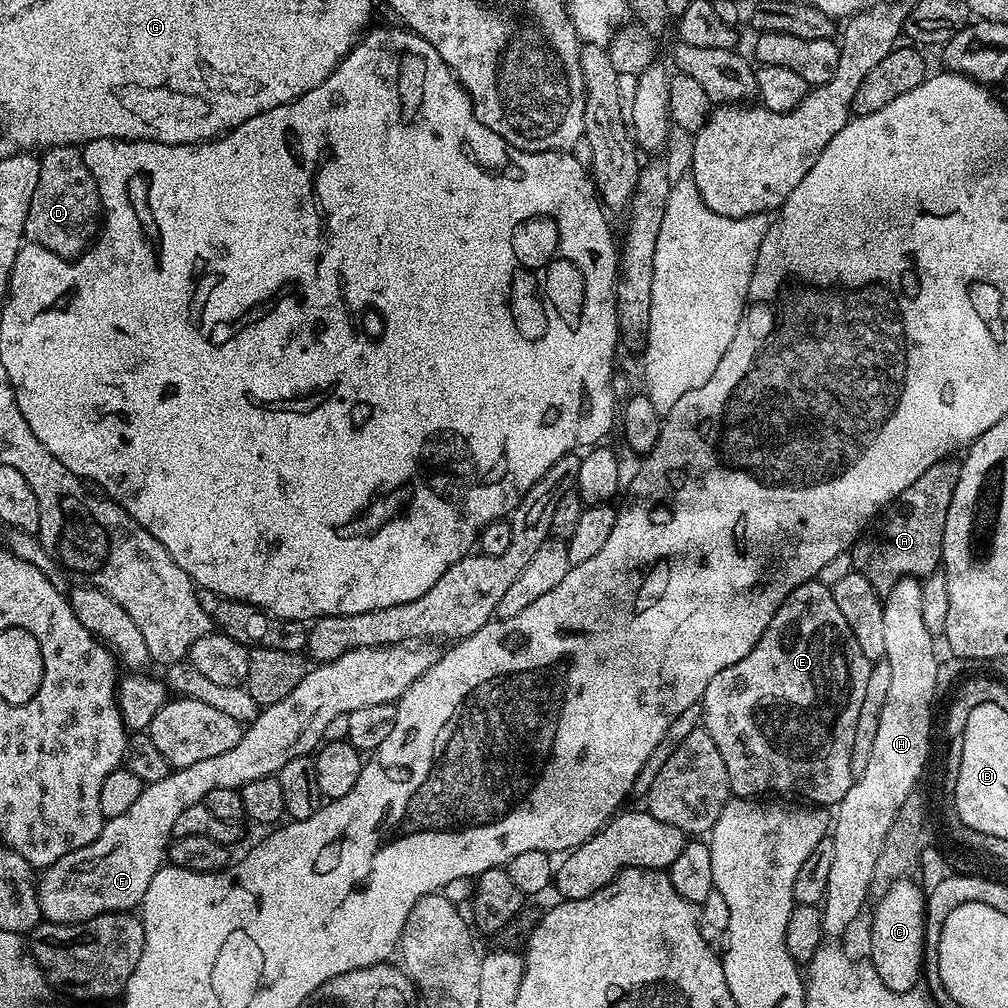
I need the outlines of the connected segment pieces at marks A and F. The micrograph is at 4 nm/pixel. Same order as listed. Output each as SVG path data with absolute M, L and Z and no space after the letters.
M945 458L930 466L922 478L898 493L895 500L860 533L850 549L852 566L868 579L876 592L887 594L902 578L923 578L941 567L946 514L950 514L960 466L961 461L956 458Z
M407 643L387 644L381 648L355 648L330 662L309 667L302 682L298 682L298 686L294 686L294 690L290 690L290 694L286 694L282 702L274 702L257 711L260 713L257 714L256 721L244 728L238 746L226 750L226 754L202 758L202 762L194 762L194 766L169 771L166 778L144 785L142 794L138 794L138 799L134 801L134 806L130 806L126 814L118 814L118 818L105 820L98 838L90 842L90 846L82 846L82 850L74 850L43 869L36 885L41 917L53 924L77 924L101 916L102 913L131 911L139 907L154 874L158 874L158 870L165 867L168 845L174 839L174 821L178 819L178 814L182 814L182 810L190 810L190 806L203 804L210 790L241 789L255 779L276 776L282 766L286 766L286 762L294 758L315 753L323 741L327 724L336 715L362 710L362 706L391 704L399 700L400 695L414 681L422 678L422 674L426 674L426 670L437 660L437 653L424 647L428 646L413 646Z

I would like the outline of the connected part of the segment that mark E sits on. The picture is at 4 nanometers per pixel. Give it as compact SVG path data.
M818 578L807 580L802 586L798 586L784 600L783 606L770 618L770 626L758 638L754 650L734 662L734 666L726 666L726 670L718 670L714 678L710 678L710 686L706 686L704 699L702 701L703 717L702 727L714 738L718 751L722 753L722 762L726 762L726 774L732 772L730 786L736 784L740 792L748 792L752 798L760 798L765 794L780 794L776 792L789 792L789 797L803 798L816 806L835 806L840 803L841 798L850 790L854 783L850 758L854 750L854 726L858 726L858 710L862 706L862 698L866 695L866 682L870 678L870 670L873 661L862 654L858 647L858 638L854 638L854 630L842 618L842 610L838 610L838 602L834 602L834 594L831 587L821 582Z

